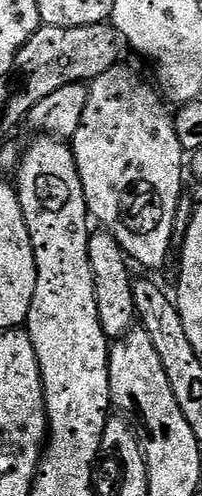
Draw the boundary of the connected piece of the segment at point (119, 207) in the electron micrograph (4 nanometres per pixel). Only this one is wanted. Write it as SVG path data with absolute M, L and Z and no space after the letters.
M118 63L110 67L105 73L92 80L89 88L85 107L85 113L81 117L81 125L78 126L77 133L71 140L71 148L75 155L78 165L78 173L81 177L83 192L85 193L87 210L90 216L100 222L106 230L122 245L125 255L130 260L135 260L147 269L157 269L163 266L171 251L171 245L175 241L175 219L176 211L179 208L179 202L183 198L183 171L185 175L186 158L180 138L177 137L174 116L172 112L165 107L167 106L160 95L160 92L135 70L125 66L125 63Z

